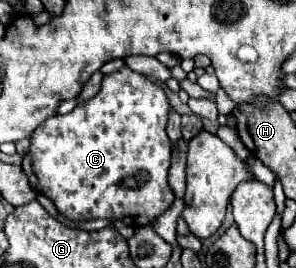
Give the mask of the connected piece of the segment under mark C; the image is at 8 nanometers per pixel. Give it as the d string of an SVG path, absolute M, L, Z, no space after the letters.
M123 66L119 72L113 72L113 74L109 74L109 76L103 78L103 86L101 86L101 90L99 90L93 98L89 98L87 102L79 102L79 104L77 104L69 114L65 114L65 116L55 114L55 116L47 118L43 124L39 124L39 126L31 132L31 136L29 136L31 146L29 146L27 154L23 156L21 168L23 168L23 172L27 174L31 188L33 188L35 192L47 196L47 198L55 204L55 208L59 210L59 214L65 216L65 218L71 220L71 222L87 222L87 220L107 218L107 220L127 220L127 224L133 226L133 228L147 226L147 224L151 224L155 218L159 218L159 216L173 204L173 200L175 200L175 194L173 194L173 190L171 190L171 186L169 186L169 182L167 182L167 172L169 172L169 162L171 162L171 140L169 140L169 136L167 136L167 132L165 132L165 124L167 124L167 114L169 114L169 110L171 110L171 106L169 106L163 90L161 90L159 86L155 86L155 84L153 84L149 78L145 78L143 74L137 74L137 72L133 72L131 68Z

